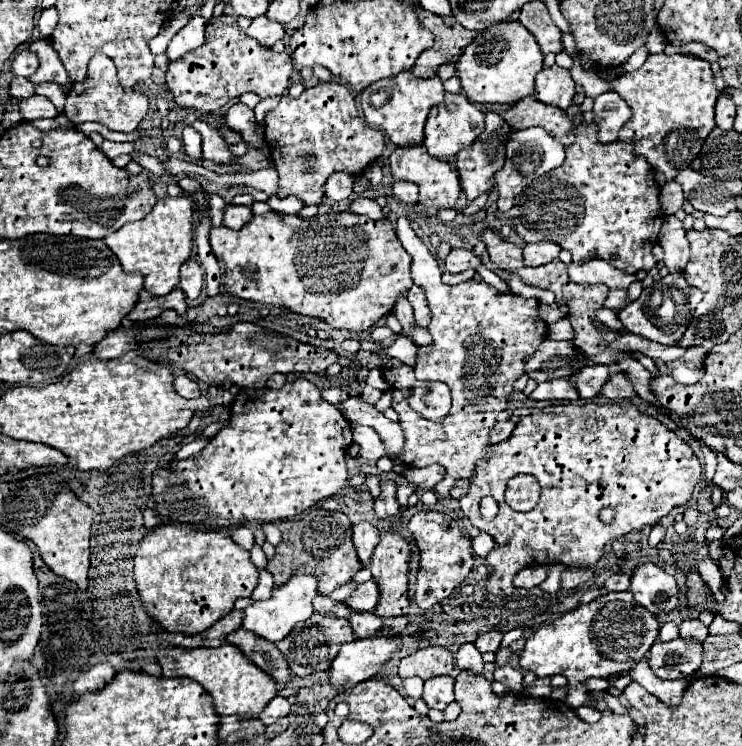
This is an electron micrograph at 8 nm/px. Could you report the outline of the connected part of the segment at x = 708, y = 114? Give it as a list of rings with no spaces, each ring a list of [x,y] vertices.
[[[563,32],[563,46],[573,58],[571,76],[577,84],[583,86],[587,98],[596,98],[599,94],[615,90],[629,104],[633,116],[621,128],[619,140],[633,144],[633,152],[637,156],[645,156],[645,160],[659,172],[667,176],[667,184],[661,188],[661,206],[665,214],[675,214],[683,208],[683,192],[675,182],[677,172],[681,168],[689,168],[695,156],[701,150],[701,144],[715,128],[715,100],[719,96],[713,84],[711,64],[703,58],[691,54],[649,54],[645,64],[639,70],[629,74],[621,74],[619,78],[606,81],[598,77],[593,70],[581,68],[581,58],[575,48],[575,40],[571,34]]]

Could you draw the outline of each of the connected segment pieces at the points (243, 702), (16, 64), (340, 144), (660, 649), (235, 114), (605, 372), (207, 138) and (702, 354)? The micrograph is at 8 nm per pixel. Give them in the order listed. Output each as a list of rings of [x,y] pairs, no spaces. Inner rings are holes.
[[[227,642],[217,648],[161,648],[157,662],[163,668],[165,678],[185,676],[199,682],[211,694],[215,712],[219,716],[255,716],[277,694],[277,684],[273,684],[273,678],[257,668],[251,660],[245,660],[245,656],[241,656],[241,652],[237,652],[237,648]]]
[[[21,50],[21,52],[17,52],[17,56],[11,62],[11,72],[13,72],[13,76],[29,78],[31,74],[35,74],[37,66],[39,66],[37,56],[31,50]]]
[[[319,82],[299,98],[283,94],[279,106],[265,116],[265,140],[279,172],[277,196],[285,198],[293,194],[305,206],[323,202],[325,180],[331,172],[345,170],[349,174],[361,174],[385,148],[383,132],[361,122],[353,94],[337,82]]]
[[[675,638],[671,642],[653,644],[649,650],[649,666],[659,678],[687,678],[695,674],[701,666],[703,648],[695,638]]]
[[[235,100],[229,106],[229,110],[225,114],[225,120],[227,120],[227,126],[231,130],[239,132],[249,146],[253,146],[253,148],[261,148],[263,146],[263,138],[253,134],[253,130],[255,130],[255,116],[253,116],[253,110],[249,106],[245,106],[243,102]]]
[[[587,364],[585,368],[581,368],[573,380],[577,384],[577,392],[581,398],[589,400],[589,398],[595,398],[599,396],[601,388],[605,386],[605,382],[609,380],[611,372],[605,364]]]
[[[197,118],[191,126],[203,136],[203,158],[205,160],[221,162],[221,164],[229,164],[235,160],[235,156],[229,150],[225,150],[225,140],[221,138],[217,128],[209,126],[201,118]]]
[[[692,346],[686,349],[683,357],[681,360],[684,363],[696,363],[701,364],[703,363],[703,359],[705,360],[707,356],[707,351],[704,348],[699,348],[699,346]]]

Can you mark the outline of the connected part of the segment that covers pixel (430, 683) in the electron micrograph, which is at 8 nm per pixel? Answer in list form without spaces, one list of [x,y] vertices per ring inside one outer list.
[[[433,676],[433,680],[427,680],[423,686],[423,700],[429,708],[445,710],[449,702],[453,702],[453,684],[455,680],[451,676]]]

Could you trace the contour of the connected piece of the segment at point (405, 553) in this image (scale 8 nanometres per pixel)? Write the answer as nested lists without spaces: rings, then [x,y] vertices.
[[[383,530],[381,540],[377,548],[373,550],[369,570],[373,574],[373,580],[379,584],[379,604],[375,608],[377,616],[401,616],[409,614],[409,596],[407,596],[407,586],[409,586],[409,558],[411,558],[411,546],[409,542],[395,530]]]

